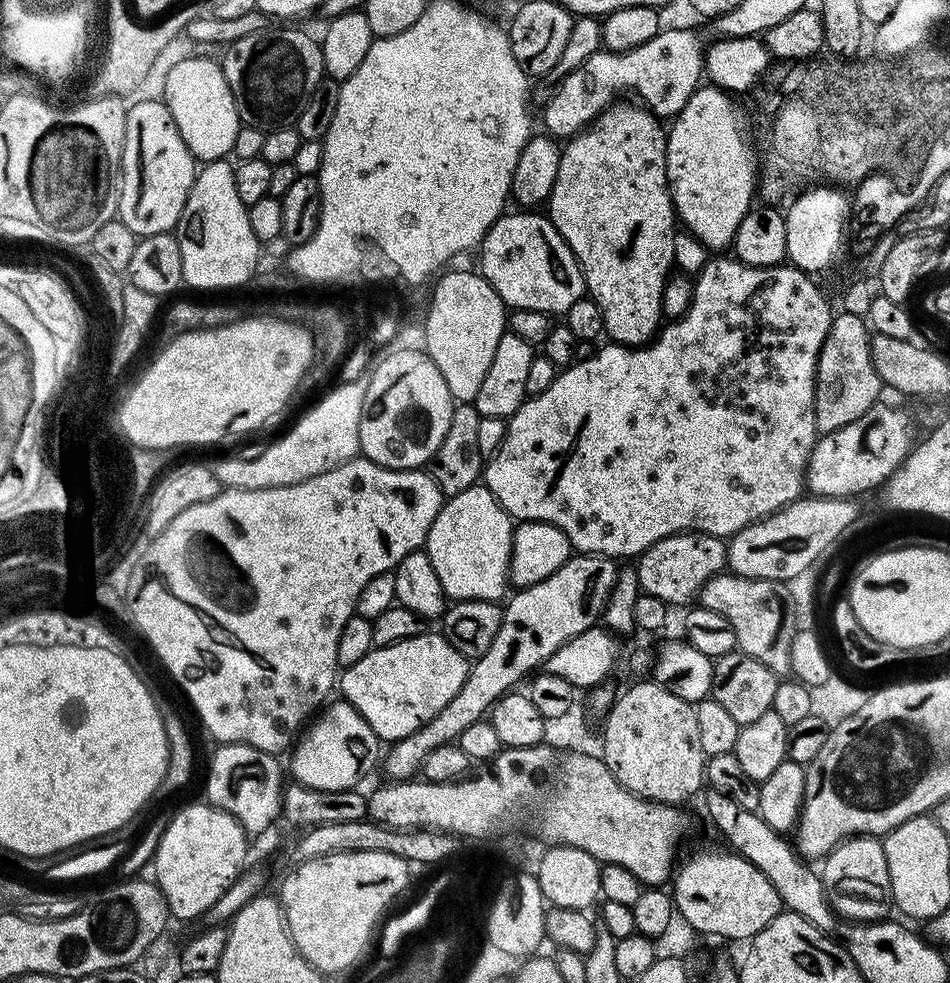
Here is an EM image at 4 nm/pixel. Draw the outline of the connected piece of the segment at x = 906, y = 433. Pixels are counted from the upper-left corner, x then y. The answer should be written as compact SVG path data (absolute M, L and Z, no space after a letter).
M877 403L845 428L825 432L817 439L805 473L805 485L813 495L860 498L871 488L879 489L906 459L914 447L912 420L902 409L884 403Z

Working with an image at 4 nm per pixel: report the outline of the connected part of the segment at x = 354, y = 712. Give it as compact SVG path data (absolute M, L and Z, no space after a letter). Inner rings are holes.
M340 698L337 701L337 704L329 703L307 725L306 731L295 745L292 772L296 775L295 779L308 788L324 789L328 792L351 789L360 776L360 767L363 764L374 763L376 755L378 755L377 760L381 755L380 737L374 734L374 730L370 730L370 726L358 714L358 710L350 706L347 700ZM307 730L308 733L306 733Z

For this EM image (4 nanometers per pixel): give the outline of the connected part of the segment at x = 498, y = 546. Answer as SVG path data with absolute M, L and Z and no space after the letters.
M477 482L470 490L462 490L462 494L449 496L440 505L440 513L428 531L426 551L430 562L434 562L434 571L438 574L438 582L442 582L442 590L449 601L458 600L495 600L505 599L504 591L510 588L510 569L512 566L512 529L514 521L508 511L502 507L485 488Z

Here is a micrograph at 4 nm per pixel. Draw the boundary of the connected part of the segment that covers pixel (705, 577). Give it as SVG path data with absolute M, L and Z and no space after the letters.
M679 532L662 538L640 553L635 561L639 591L654 598L662 598L662 602L669 606L691 605L699 597L700 587L725 571L727 552L725 541L721 537L707 536L705 532Z

